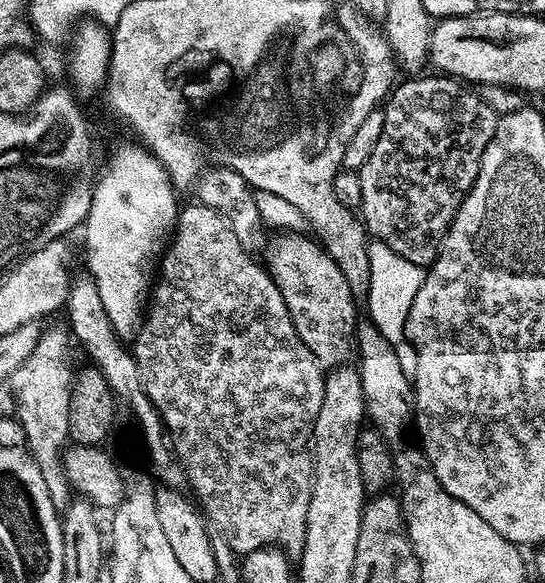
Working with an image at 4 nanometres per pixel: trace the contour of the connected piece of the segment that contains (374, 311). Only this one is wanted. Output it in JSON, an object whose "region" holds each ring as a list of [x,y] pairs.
{"region":[[[370,239],[369,261],[371,262],[371,286],[367,303],[369,303],[368,319],[373,321],[374,326],[387,338],[387,342],[393,344],[395,354],[399,354],[399,366],[410,374],[417,371],[417,359],[415,350],[405,338],[405,323],[407,314],[411,310],[411,302],[415,302],[415,294],[419,294],[422,282],[425,281],[425,272],[422,265],[415,262],[407,262],[391,246],[387,246],[381,240]]]}

